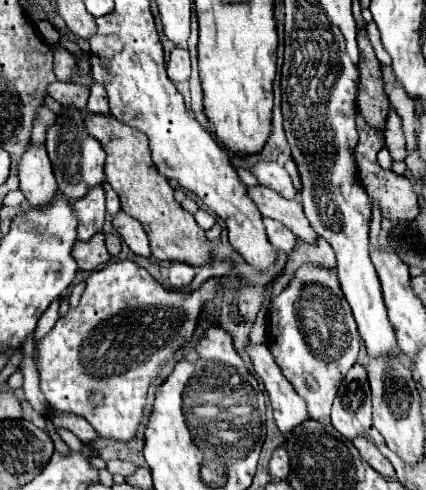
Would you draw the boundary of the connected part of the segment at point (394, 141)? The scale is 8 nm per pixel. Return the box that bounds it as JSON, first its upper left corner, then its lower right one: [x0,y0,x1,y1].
[386,110,406,160]

